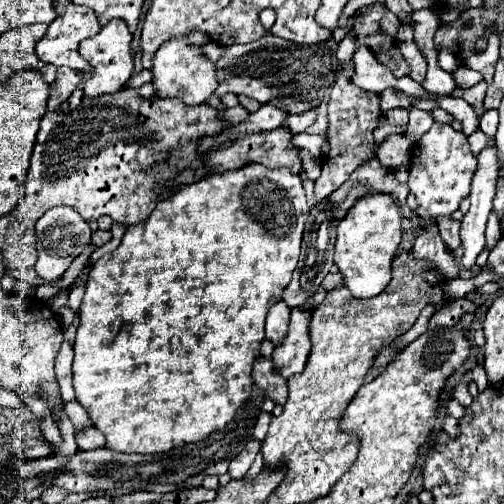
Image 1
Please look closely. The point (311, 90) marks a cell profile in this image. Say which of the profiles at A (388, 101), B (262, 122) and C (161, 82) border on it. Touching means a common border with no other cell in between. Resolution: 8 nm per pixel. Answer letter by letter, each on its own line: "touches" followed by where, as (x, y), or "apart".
A: apart
B: touches (277, 106)
C: touches (215, 77)

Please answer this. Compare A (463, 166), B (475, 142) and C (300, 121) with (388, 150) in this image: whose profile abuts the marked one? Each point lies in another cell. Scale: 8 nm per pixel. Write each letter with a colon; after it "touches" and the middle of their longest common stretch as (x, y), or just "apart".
A: touches (410, 154)
B: apart
C: apart

